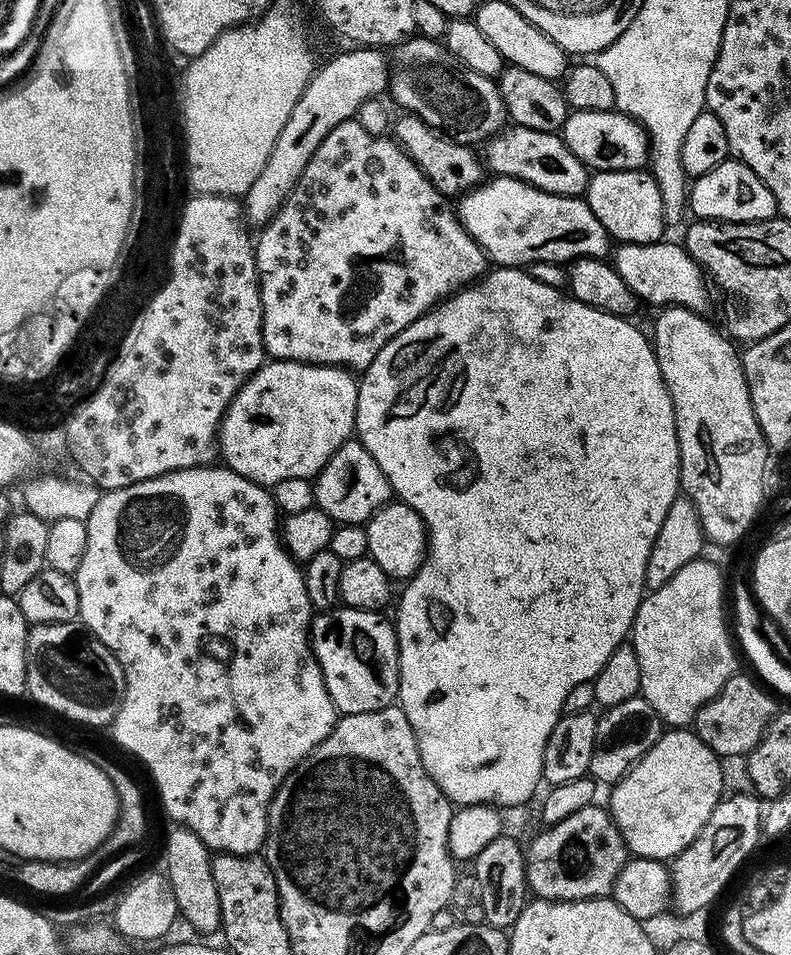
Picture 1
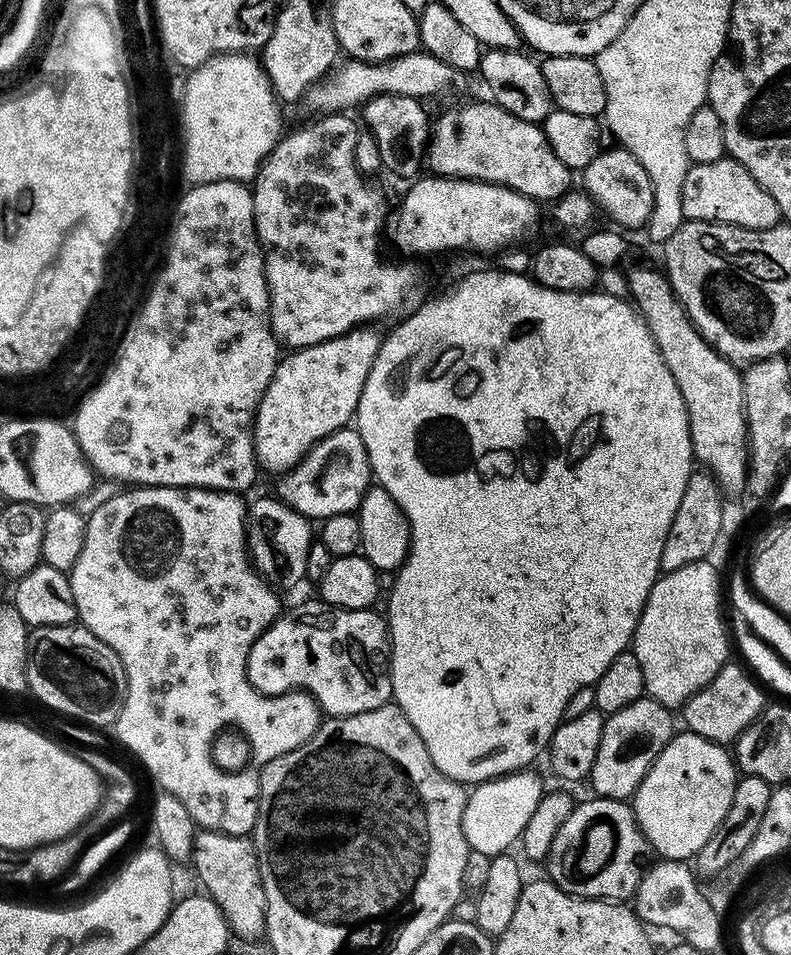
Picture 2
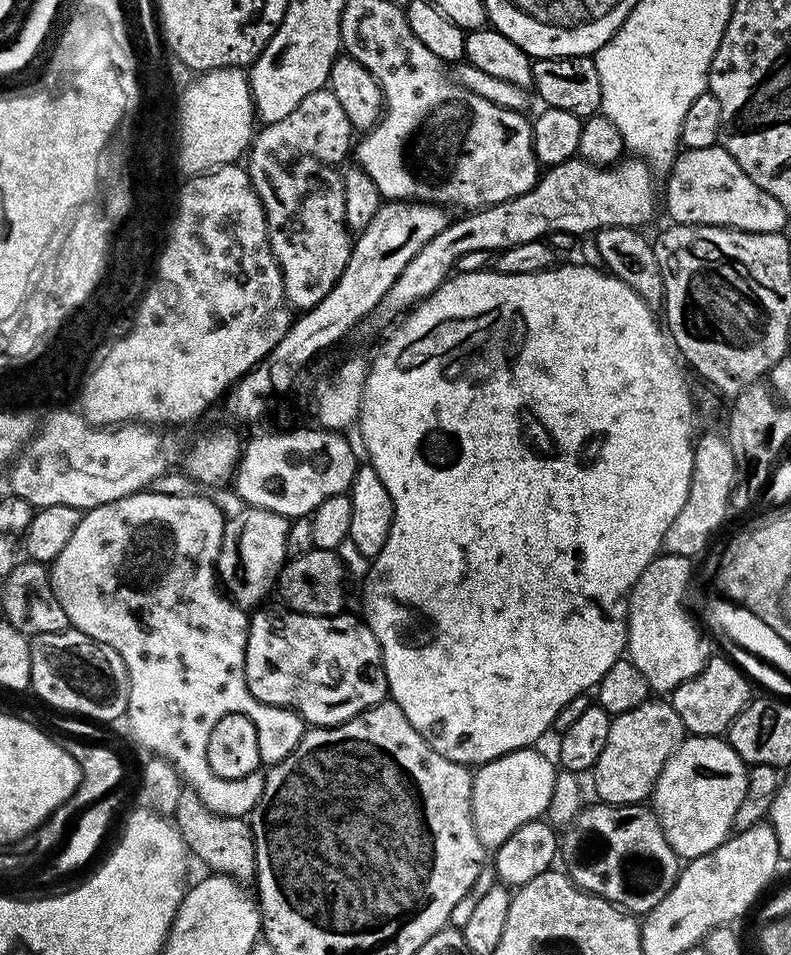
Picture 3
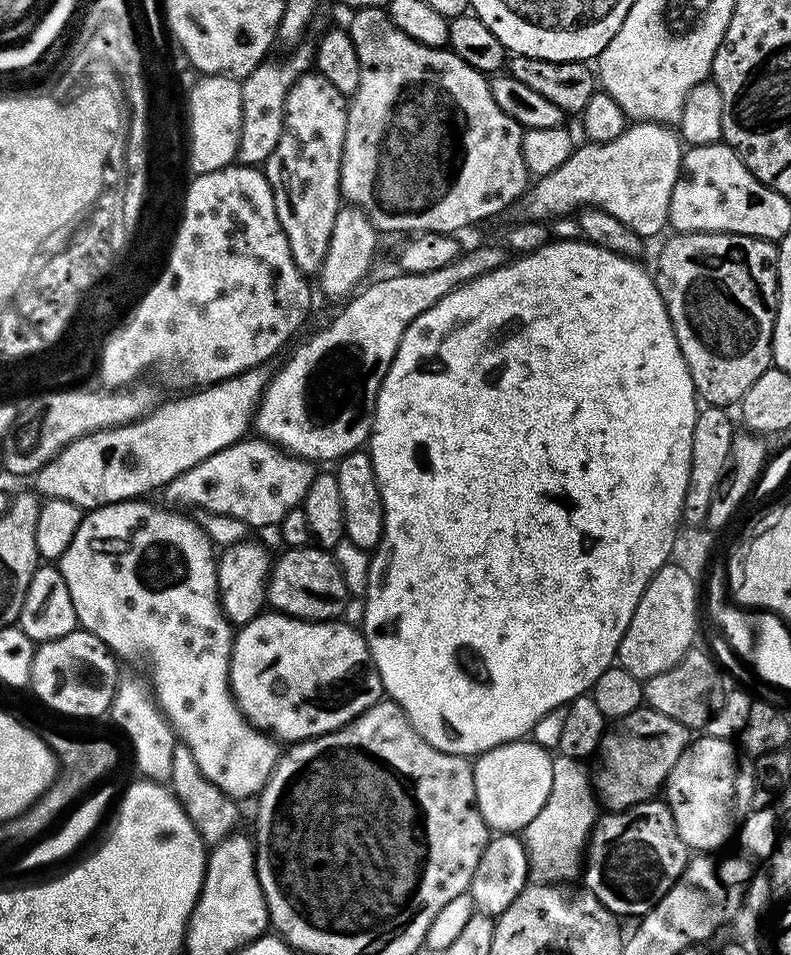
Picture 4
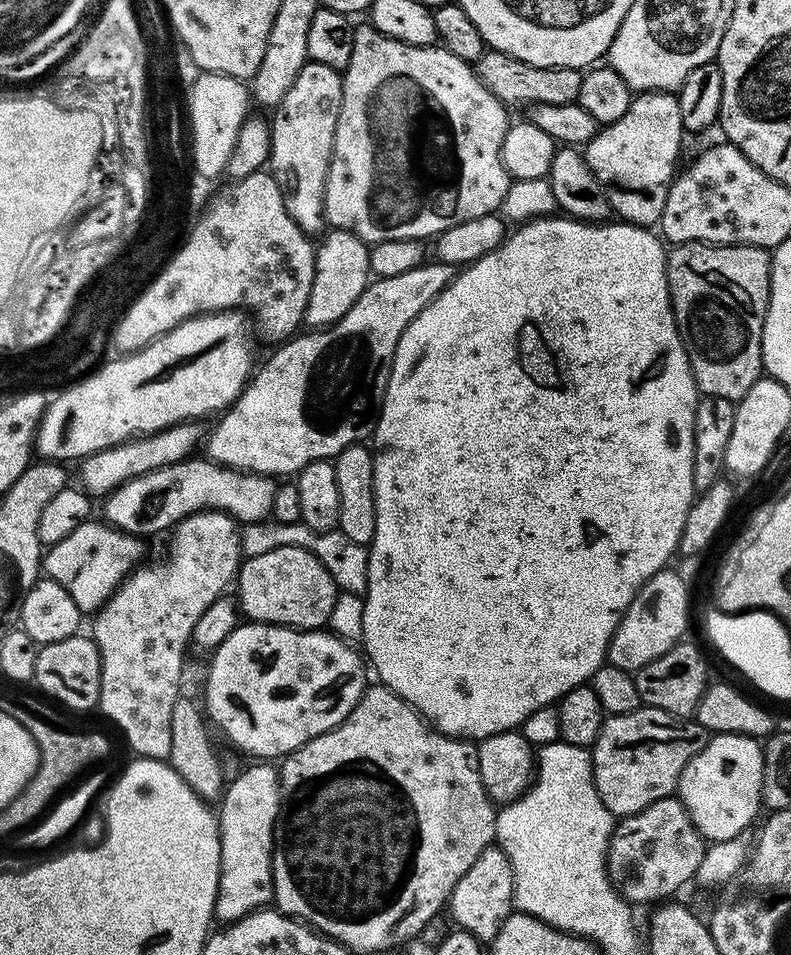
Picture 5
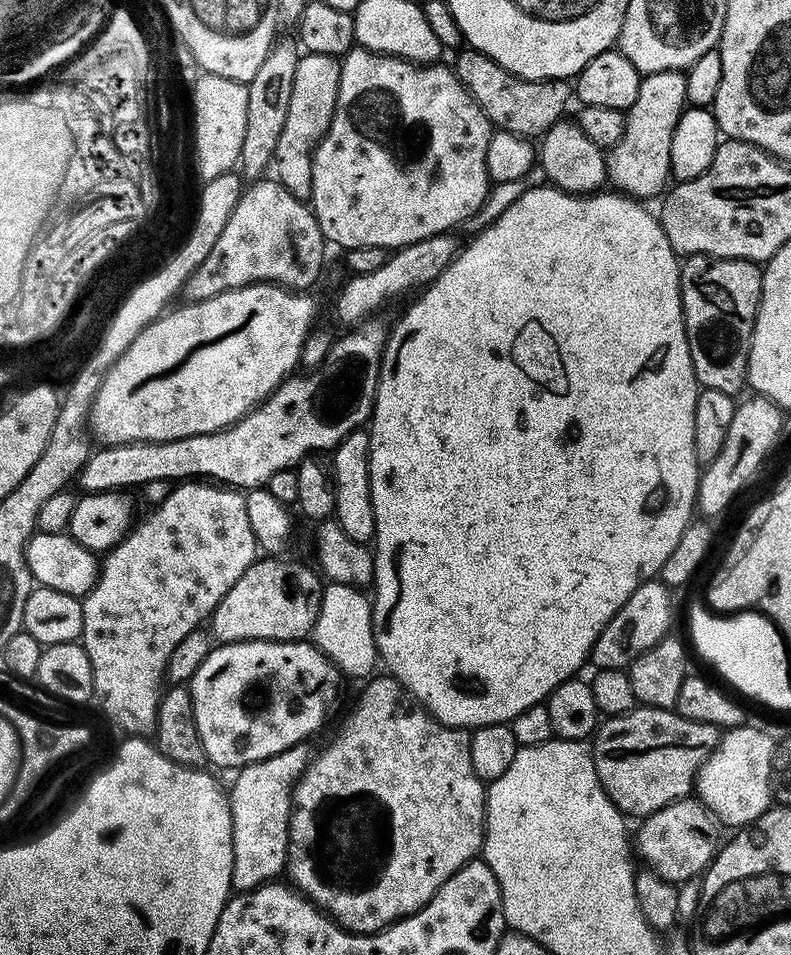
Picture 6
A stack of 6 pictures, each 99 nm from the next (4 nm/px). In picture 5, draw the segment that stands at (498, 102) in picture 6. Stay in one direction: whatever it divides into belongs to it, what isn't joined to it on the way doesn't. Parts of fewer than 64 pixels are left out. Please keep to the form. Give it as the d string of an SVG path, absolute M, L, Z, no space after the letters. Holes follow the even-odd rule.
M485 50L475 61L474 71L505 106L512 104L574 104L582 88L582 72L578 68L543 68L530 66L510 54Z

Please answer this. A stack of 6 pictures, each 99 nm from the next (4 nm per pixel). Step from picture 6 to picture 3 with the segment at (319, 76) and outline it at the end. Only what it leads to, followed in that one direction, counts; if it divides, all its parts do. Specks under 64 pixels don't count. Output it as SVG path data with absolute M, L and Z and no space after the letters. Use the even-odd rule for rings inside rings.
M327 87L314 94L306 94L298 102L295 116L287 116L282 122L261 127L255 133L247 153L246 168L255 177L256 192L266 214L268 241L284 279L284 299L296 310L313 308L326 294L330 294L338 278L346 270L346 262L352 253L353 233L344 219L344 159L354 148L354 129L346 118L344 104L336 93Z

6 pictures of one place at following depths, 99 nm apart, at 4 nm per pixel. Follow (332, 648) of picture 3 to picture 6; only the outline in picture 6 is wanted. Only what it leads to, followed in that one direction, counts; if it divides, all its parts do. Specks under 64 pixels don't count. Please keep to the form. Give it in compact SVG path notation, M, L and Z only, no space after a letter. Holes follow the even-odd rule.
M243 640L233 644L220 644L209 651L208 657L198 666L192 676L190 689L193 698L194 722L197 724L198 736L201 738L202 750L205 752L205 761L210 765L217 764L220 768L239 770L248 764L270 758L274 754L282 754L282 750L290 750L295 744L303 744L328 720L328 715L336 708L340 700L340 678L342 672L336 663L324 652L321 652L314 643L303 640Z

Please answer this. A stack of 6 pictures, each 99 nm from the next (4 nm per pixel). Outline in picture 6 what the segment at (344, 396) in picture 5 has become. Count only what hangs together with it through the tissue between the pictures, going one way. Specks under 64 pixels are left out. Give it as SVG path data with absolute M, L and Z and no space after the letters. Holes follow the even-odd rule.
M369 318L345 331L341 340L333 339L331 348L320 368L307 374L293 374L271 392L251 412L247 412L237 424L231 424L220 432L187 436L167 440L161 444L141 442L139 444L114 444L100 446L89 455L88 461L78 477L78 483L85 493L115 492L133 490L139 484L156 484L159 480L188 482L193 478L207 478L237 490L264 488L268 479L278 471L295 469L306 456L335 449L349 434L363 429L372 419L372 407L376 404L376 387L380 377L380 363L384 357L384 343L388 340L389 329L384 328L380 318Z

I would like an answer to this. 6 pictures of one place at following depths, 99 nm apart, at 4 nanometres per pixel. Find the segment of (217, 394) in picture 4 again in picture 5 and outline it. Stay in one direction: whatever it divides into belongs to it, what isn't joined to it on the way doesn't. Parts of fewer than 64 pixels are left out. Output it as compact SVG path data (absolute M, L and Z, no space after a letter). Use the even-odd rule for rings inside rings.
M196 422L175 424L172 428L163 428L150 436L137 436L131 440L123 440L112 448L95 452L93 456L85 456L79 461L80 480L83 491L96 498L103 498L114 491L120 484L130 478L138 478L138 474L146 474L150 470L158 470L162 466L170 466L179 460L187 460L193 455L196 443L201 443L201 425Z

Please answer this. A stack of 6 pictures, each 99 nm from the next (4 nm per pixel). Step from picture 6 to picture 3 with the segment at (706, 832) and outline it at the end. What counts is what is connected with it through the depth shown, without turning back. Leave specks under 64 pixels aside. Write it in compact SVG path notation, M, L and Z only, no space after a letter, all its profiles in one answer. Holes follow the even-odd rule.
M596 802L593 808L582 807L563 829L558 852L562 860L564 856L562 868L573 884L577 884L585 892L601 896L603 900L623 908L629 914L647 914L654 910L654 906L658 906L658 902L662 902L662 898L670 894L682 867L676 851L670 846L670 842L666 842L666 834L655 811L643 803L617 806Z

